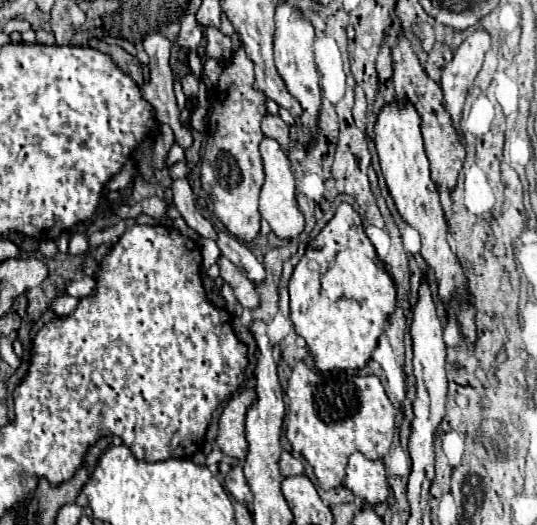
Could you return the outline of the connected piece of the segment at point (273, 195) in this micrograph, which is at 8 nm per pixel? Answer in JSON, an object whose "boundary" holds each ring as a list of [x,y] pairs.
{"boundary":[[[263,139],[261,157],[265,163],[265,185],[263,185],[261,197],[259,197],[261,217],[267,219],[267,223],[271,225],[273,233],[279,239],[295,239],[295,237],[299,237],[299,233],[305,227],[305,217],[295,201],[295,179],[291,173],[291,163],[275,139]]]}

